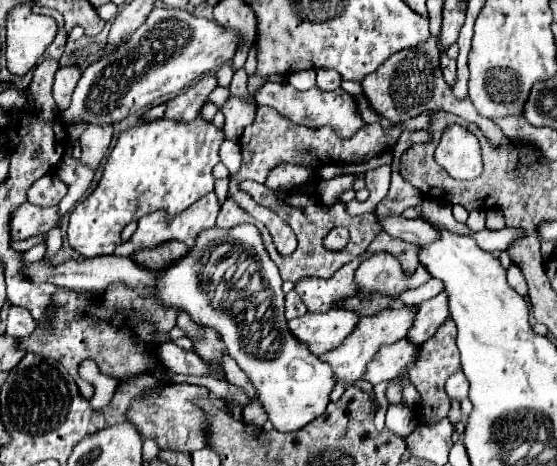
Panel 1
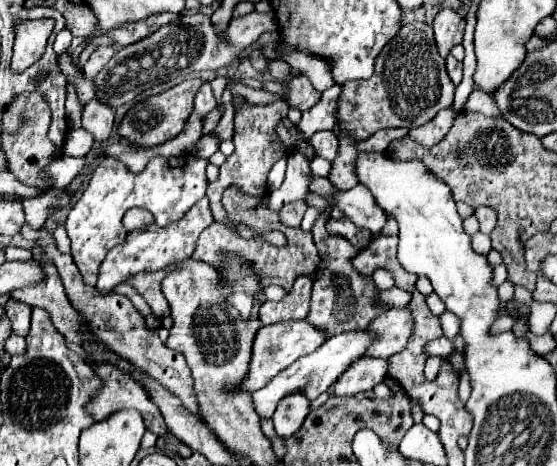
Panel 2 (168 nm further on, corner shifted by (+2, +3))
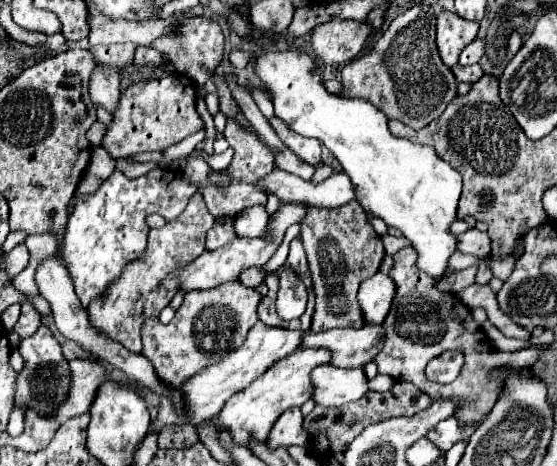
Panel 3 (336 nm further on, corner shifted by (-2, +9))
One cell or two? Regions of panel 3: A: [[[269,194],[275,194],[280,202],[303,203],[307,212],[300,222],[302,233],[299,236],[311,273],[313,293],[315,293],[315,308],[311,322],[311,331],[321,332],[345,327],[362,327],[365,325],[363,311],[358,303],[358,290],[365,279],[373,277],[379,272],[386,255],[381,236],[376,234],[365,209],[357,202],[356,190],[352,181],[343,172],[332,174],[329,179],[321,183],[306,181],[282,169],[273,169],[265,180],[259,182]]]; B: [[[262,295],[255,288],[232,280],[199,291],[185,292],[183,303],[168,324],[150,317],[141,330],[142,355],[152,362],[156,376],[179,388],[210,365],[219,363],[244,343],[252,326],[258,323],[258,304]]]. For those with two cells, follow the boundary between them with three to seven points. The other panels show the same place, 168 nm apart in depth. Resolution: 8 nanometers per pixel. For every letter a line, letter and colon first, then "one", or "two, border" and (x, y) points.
A: two, border (356, 200), (352, 199), (338, 207), (324, 208), (312, 206), (307, 208)
B: one

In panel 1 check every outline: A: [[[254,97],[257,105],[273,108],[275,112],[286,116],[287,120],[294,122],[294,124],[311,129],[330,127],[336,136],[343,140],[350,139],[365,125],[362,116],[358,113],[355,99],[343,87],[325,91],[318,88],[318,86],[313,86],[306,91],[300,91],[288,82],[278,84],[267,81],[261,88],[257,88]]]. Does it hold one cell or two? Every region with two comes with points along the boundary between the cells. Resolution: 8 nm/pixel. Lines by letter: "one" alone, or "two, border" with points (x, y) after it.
A: one

